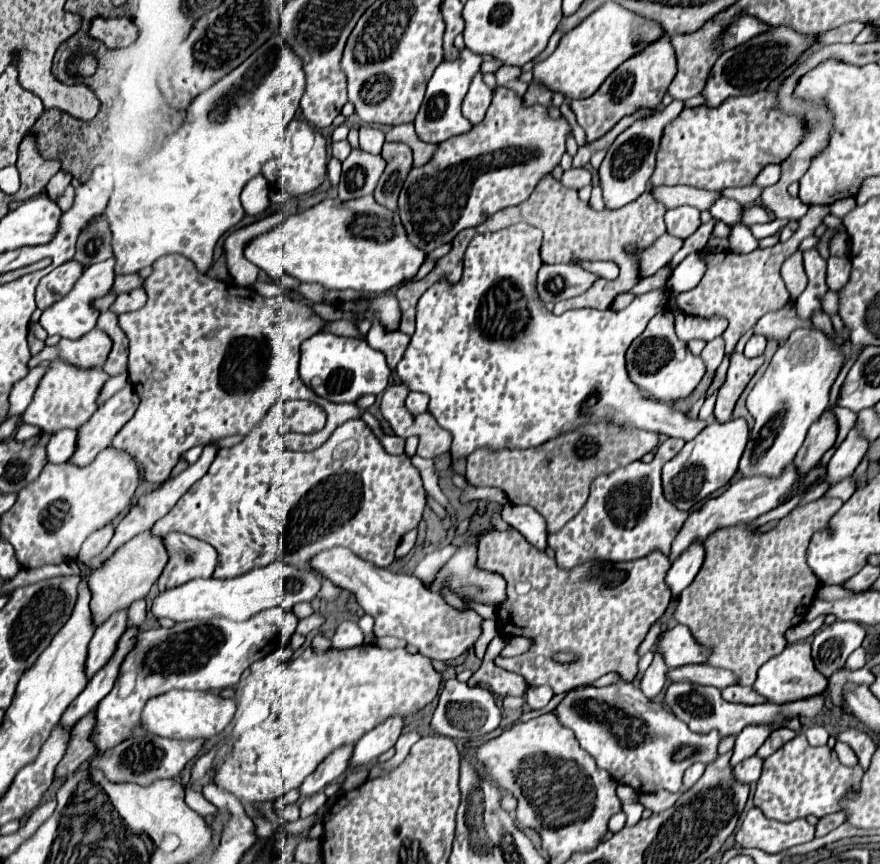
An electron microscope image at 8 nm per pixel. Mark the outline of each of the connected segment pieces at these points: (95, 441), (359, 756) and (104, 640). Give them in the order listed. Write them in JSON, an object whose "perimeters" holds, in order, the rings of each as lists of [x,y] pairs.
{"perimeters":[[[[132,387],[122,389],[104,405],[100,405],[96,413],[78,429],[76,451],[68,463],[76,467],[90,465],[96,455],[112,443],[116,431],[120,431],[120,427],[132,419],[136,407],[138,395]]],[[[386,719],[380,727],[374,727],[372,731],[368,731],[368,735],[364,735],[364,739],[360,739],[354,745],[354,751],[350,757],[350,767],[374,763],[378,759],[378,755],[382,755],[384,751],[394,747],[396,739],[400,737],[402,723],[404,723],[402,719]]],[[[118,611],[108,619],[104,625],[100,625],[88,645],[88,659],[86,659],[86,677],[92,679],[116,653],[118,641],[124,635],[128,627],[128,615],[126,611]]]]}

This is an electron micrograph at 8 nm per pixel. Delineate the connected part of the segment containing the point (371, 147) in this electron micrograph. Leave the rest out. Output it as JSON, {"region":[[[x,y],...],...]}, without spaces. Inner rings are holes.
{"region":[[[362,125],[360,127],[360,147],[370,151],[370,153],[380,153],[384,145],[384,133],[372,125]]]}

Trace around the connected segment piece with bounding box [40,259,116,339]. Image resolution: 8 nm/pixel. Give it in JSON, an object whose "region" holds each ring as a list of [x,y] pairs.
{"region":[[[106,259],[100,261],[96,265],[90,265],[84,269],[84,275],[78,279],[78,283],[74,285],[74,289],[70,291],[70,295],[66,295],[64,299],[60,299],[58,303],[54,303],[52,307],[48,307],[42,317],[40,317],[40,325],[48,331],[48,335],[60,335],[60,337],[68,337],[68,339],[78,339],[84,333],[88,333],[90,329],[94,329],[96,321],[98,321],[98,311],[92,307],[92,301],[98,297],[104,297],[112,283],[114,283],[114,265],[116,259]]]}

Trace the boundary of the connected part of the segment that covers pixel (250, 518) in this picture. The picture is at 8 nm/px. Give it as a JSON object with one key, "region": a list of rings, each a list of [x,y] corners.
{"region":[[[352,419],[340,425],[332,437],[314,451],[290,451],[282,445],[282,437],[268,423],[260,423],[242,443],[230,449],[218,449],[208,473],[198,479],[154,527],[156,537],[170,531],[182,531],[202,539],[218,549],[216,579],[238,577],[254,567],[264,567],[288,553],[288,563],[302,571],[316,573],[310,561],[322,549],[346,547],[360,559],[376,567],[388,567],[394,561],[394,551],[404,533],[418,527],[426,507],[426,491],[418,469],[410,465],[408,455],[390,455],[362,419]]]}

